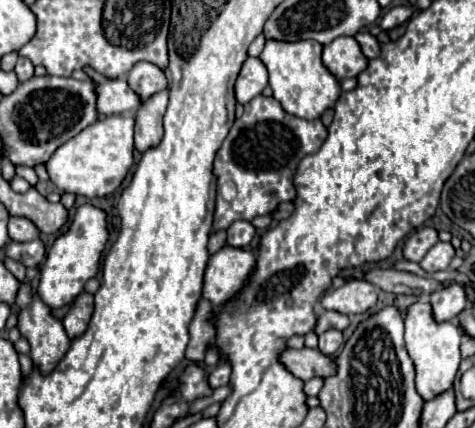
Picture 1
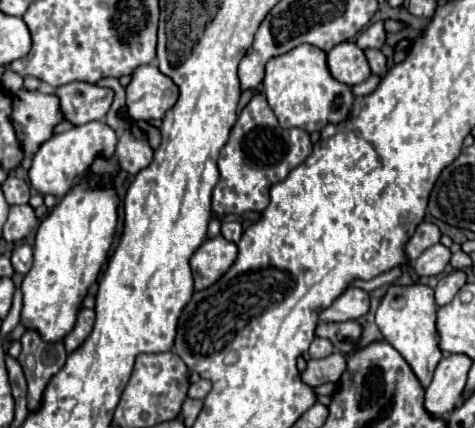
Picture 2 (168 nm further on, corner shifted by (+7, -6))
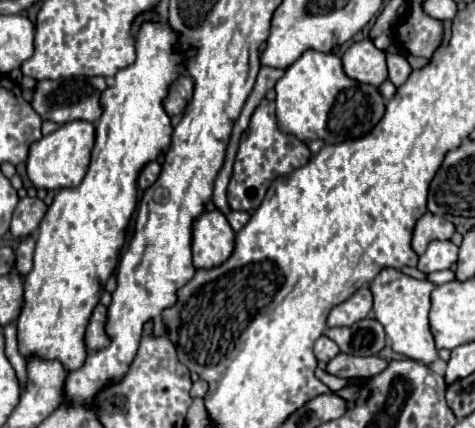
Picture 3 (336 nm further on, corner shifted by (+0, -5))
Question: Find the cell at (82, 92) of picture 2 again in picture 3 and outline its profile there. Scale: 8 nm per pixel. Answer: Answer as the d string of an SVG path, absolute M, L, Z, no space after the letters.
M72 76L60 80L40 80L34 88L32 108L38 112L42 120L52 120L56 124L66 124L72 120L96 122L100 118L100 94L106 88L106 80L102 76Z

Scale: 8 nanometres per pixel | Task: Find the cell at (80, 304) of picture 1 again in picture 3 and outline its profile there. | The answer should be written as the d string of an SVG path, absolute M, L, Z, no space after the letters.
M98 304L92 312L92 318L90 318L90 324L86 330L86 346L90 352L96 352L96 350L102 350L108 346L110 338L104 330L104 324L106 324L106 306Z

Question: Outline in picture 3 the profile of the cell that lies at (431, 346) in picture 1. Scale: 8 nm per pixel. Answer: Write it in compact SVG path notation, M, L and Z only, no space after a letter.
M384 268L376 274L370 284L374 296L374 316L384 326L388 338L392 340L392 348L398 354L404 354L422 364L432 364L438 358L438 350L434 346L430 326L428 326L428 310L430 310L430 292L434 284L430 280L416 280L412 276L402 274L396 268Z

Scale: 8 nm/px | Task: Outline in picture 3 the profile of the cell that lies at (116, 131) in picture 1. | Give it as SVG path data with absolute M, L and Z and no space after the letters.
M66 122L56 132L42 136L30 146L28 160L26 160L26 174L36 188L46 190L60 190L78 186L88 170L90 152L94 146L94 126L90 122Z

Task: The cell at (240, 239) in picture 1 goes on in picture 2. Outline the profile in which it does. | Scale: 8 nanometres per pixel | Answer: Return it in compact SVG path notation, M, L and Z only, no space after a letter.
M225 221L225 223L221 223L221 235L223 235L227 241L239 243L241 233L243 233L243 229L241 229L241 225L239 225L237 221Z

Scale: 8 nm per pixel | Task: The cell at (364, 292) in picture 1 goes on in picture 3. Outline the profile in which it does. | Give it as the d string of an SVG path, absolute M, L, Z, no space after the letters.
M362 286L348 300L338 304L330 312L328 326L330 328L334 328L334 326L352 326L354 322L366 318L370 310L372 310L372 292L370 292L368 286Z

